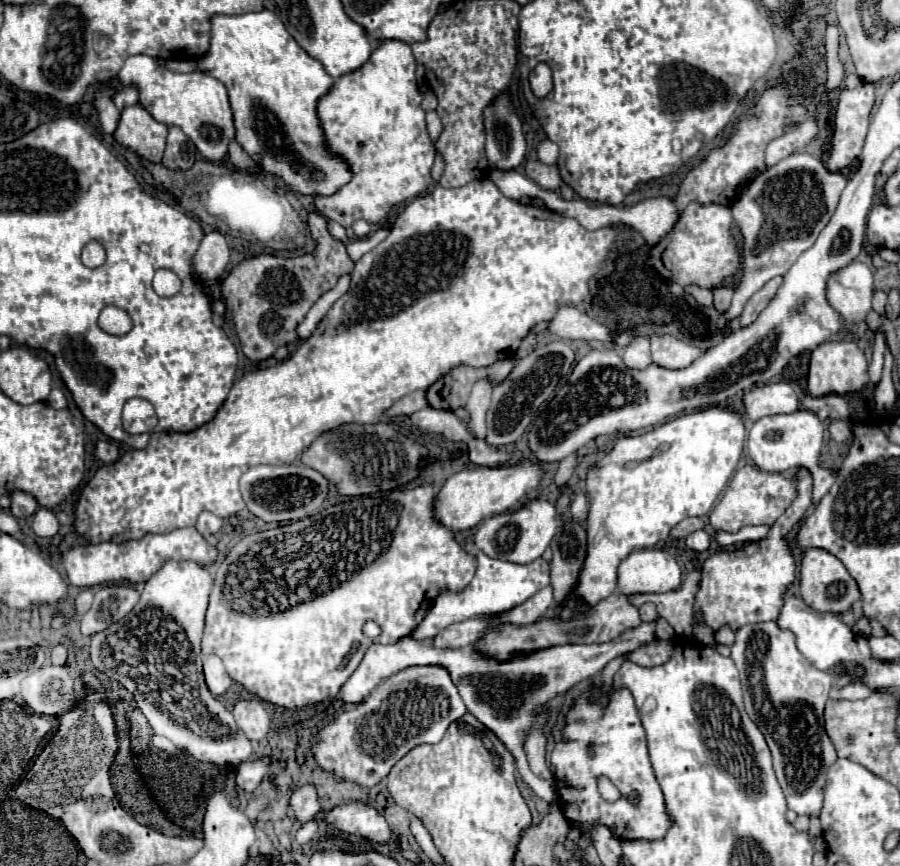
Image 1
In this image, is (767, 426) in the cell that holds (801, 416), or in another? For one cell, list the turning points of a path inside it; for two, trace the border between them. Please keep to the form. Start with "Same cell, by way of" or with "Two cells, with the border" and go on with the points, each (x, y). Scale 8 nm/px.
Same cell, by way of (785, 422)

